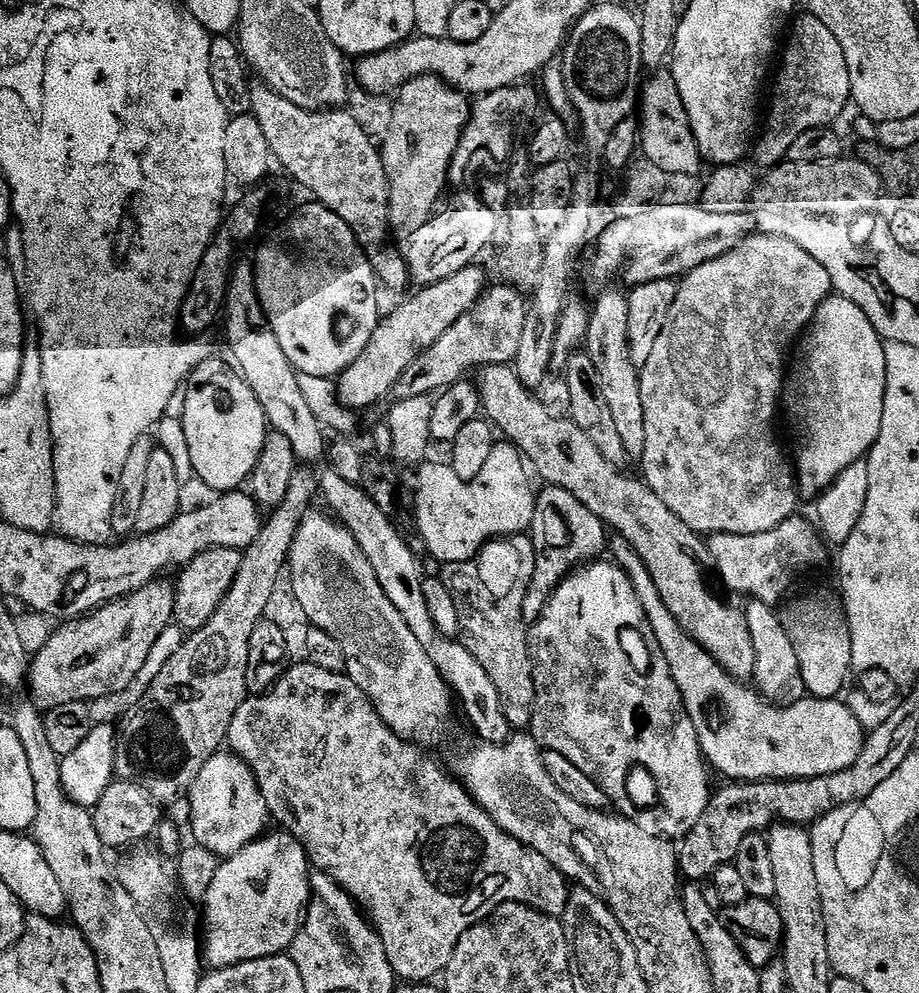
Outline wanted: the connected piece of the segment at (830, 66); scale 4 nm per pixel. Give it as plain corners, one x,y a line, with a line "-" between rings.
808,13
799,16
791,25
792,34
788,42
785,41
786,48
783,47
780,56
782,62
774,96
756,148
756,158
764,170
783,163
799,135
831,125
831,120
838,119
852,99
850,70
846,66
846,54
842,54
842,46
838,46
838,38
834,38
818,18

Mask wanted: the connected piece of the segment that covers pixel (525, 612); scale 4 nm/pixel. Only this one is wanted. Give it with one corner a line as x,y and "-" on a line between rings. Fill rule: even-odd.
551,486
541,489
536,498
536,509
530,529
532,545
536,551
534,578
522,602
522,618
529,626
540,619
542,610
548,605
546,590
551,589
554,582
559,582
575,572
577,568
595,561
599,557
596,555
606,548
606,526
594,514
590,514
590,510
586,510
586,506
582,506
582,502
574,498
574,494

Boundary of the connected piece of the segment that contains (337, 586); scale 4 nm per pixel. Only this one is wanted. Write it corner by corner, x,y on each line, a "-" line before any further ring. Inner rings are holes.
310,510
302,518
288,551
286,572
292,575
291,595
306,612
309,625
326,630
326,634
330,634
330,638
342,646
342,654
346,654
344,672
356,683
358,690
368,696
368,701
382,722
386,722
394,734
417,746
438,743
440,736
448,732
452,704
454,708
452,689
442,674
438,674
434,662
430,662
426,650
422,650
422,642
418,642
410,626
406,626
402,614
394,610
382,586
378,586
378,578
374,578
374,566
370,566
366,554
362,554
362,546
354,542
354,534
350,534
350,530
327,511
316,511

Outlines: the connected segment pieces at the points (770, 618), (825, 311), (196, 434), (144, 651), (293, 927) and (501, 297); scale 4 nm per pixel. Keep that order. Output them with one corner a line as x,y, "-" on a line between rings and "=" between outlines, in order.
751,601
743,609
746,626
750,630
750,642
754,644
754,684
765,700
779,704
793,704
795,700
805,699
802,670
798,666
798,656
794,654
789,629
780,621
777,609
771,604
=
835,294
828,296
822,306
818,306
811,324
803,333
802,343
795,349
782,393
783,411
788,411
796,427
794,475
799,495
803,499
805,496
809,502
815,501
847,467
863,461
871,452
882,430
882,406
886,402
884,345
885,341
874,330
870,318
866,318
866,314
862,314
862,310
858,310
850,298
=
209,358
203,360
192,371
186,381
184,396
184,444
188,447
188,460
195,479
201,480
208,488
213,488
213,493
223,494
243,489
249,483
249,476
262,454
263,443
269,434
268,419
258,402
254,398
254,390
246,386
231,363
=
168,578
151,580
137,592
130,592
121,600
113,600
95,612
79,620
69,620
61,623
60,628
51,633
42,646
42,650
31,657
28,669
28,683
31,703
41,710
65,706
66,703
85,703
92,700
104,700
107,696
116,696
124,692
136,680
136,675
153,659
152,651
159,640
159,636
174,620
174,602
176,589
173,581
=
269,831
253,844
248,844
238,854
220,860
210,890
202,901
204,908
204,936
202,935
202,960
209,969
229,968
267,956
278,956
291,949
304,913
312,898
310,861
304,847
290,833
=
505,284
497,285
489,287
479,302
462,318
458,318
438,342
434,342
433,346
410,362
410,366
392,387
391,397
395,401
432,396
459,383
465,377
463,375
472,369
475,371
486,365
509,365
515,361
528,313
528,302
525,295
515,288

